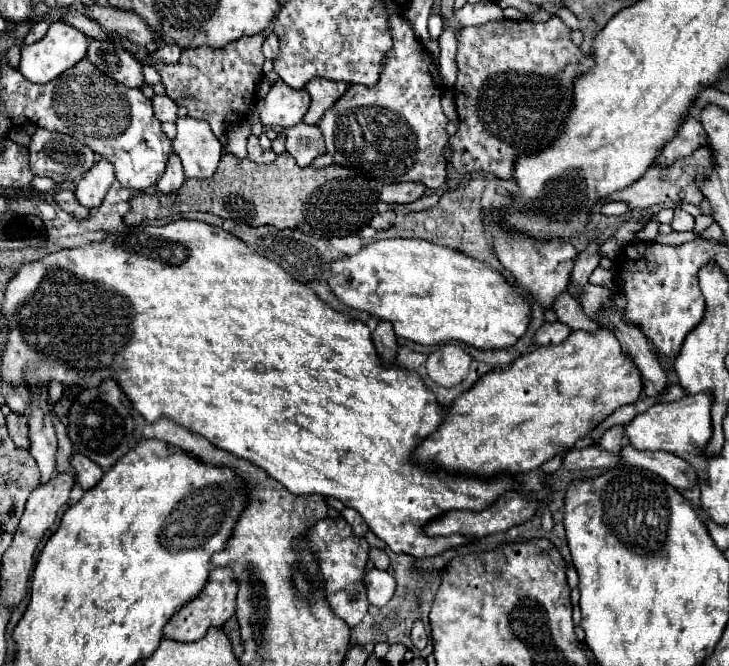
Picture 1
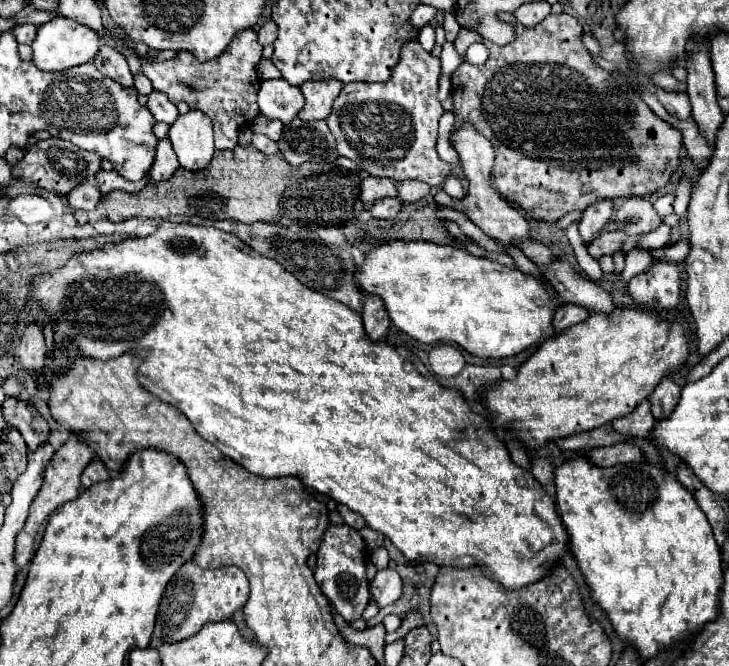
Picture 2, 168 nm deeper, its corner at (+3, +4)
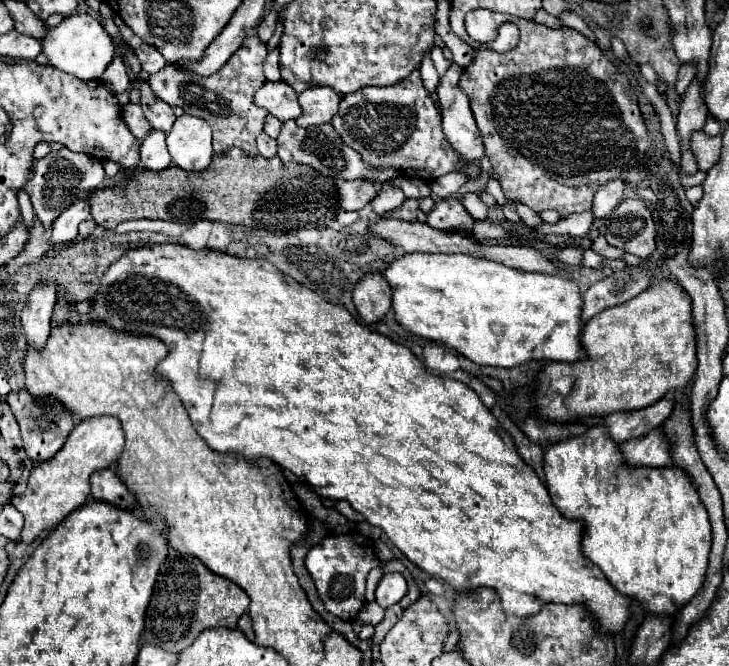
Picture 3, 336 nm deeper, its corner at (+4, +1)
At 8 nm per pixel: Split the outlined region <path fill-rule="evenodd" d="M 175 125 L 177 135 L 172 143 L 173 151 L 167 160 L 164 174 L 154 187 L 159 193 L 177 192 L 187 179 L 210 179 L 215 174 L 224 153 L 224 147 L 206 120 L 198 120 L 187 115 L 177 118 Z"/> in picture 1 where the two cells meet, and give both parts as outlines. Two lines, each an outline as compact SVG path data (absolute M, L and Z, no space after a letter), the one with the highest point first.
M183 116L177 118L173 152L180 158L187 179L210 179L215 174L224 153L206 120Z
M171 151L167 160L164 174L156 182L154 190L159 193L174 193L181 189L182 184L187 180L184 175L183 165L175 152Z

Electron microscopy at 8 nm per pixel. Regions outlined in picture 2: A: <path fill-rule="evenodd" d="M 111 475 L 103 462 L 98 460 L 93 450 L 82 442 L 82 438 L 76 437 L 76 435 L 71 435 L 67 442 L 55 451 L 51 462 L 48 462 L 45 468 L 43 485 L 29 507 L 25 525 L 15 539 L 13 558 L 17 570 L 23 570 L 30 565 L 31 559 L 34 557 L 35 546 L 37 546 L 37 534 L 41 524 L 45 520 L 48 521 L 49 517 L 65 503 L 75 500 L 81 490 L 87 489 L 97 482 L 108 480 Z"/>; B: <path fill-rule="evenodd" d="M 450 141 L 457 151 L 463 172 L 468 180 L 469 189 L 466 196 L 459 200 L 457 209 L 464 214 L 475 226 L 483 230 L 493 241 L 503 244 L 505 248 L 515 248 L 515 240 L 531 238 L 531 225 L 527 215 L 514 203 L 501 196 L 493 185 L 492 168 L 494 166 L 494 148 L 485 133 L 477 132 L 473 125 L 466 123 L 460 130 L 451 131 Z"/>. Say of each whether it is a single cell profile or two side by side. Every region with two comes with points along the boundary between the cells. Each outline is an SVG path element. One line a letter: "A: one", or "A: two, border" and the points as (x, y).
A: two, border (95, 457), (88, 462), (80, 473), (81, 489)
B: one

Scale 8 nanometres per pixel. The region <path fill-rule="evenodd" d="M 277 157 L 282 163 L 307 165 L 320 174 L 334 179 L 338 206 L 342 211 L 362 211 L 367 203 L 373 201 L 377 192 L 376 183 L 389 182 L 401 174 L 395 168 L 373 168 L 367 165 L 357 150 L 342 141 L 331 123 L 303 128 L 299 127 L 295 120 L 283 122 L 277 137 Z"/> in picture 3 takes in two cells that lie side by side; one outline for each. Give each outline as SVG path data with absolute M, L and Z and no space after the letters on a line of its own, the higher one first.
M295 120L283 122L283 127L277 137L277 157L282 163L292 162L310 166L320 174L334 180L367 180L376 184L389 182L401 174L395 168L373 168L367 165L357 150L342 141L331 123L303 128L299 127Z
M335 180L338 206L342 211L362 211L367 203L373 201L377 189L367 180Z

